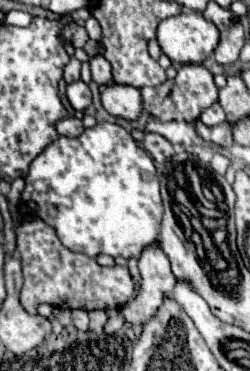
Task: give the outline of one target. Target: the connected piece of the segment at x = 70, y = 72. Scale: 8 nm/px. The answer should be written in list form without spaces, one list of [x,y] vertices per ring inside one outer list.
[[[73,56],[71,60],[69,60],[69,64],[65,66],[65,74],[63,74],[63,78],[65,78],[65,82],[73,82],[73,80],[79,80],[79,68],[81,68],[81,62]]]

